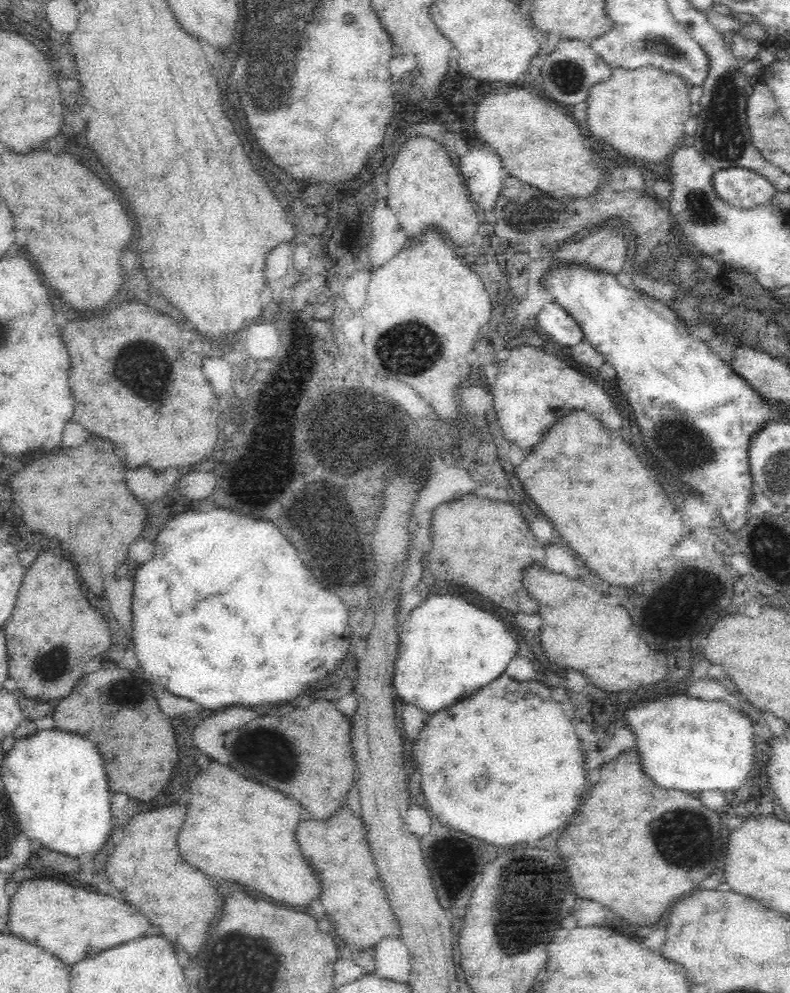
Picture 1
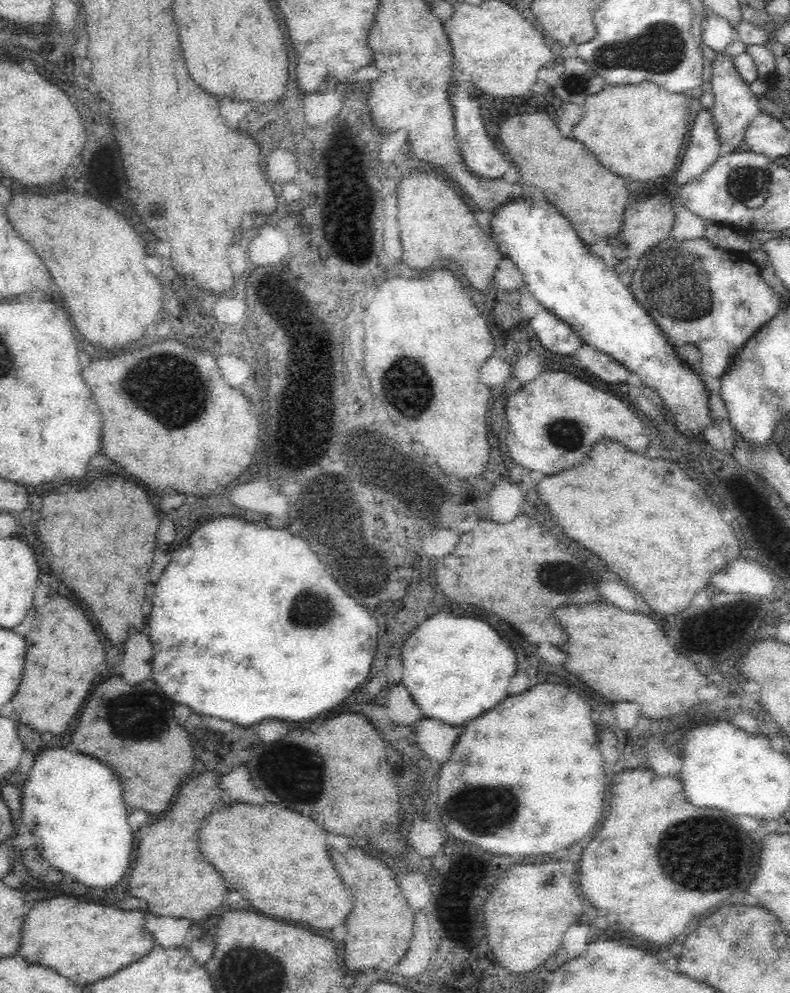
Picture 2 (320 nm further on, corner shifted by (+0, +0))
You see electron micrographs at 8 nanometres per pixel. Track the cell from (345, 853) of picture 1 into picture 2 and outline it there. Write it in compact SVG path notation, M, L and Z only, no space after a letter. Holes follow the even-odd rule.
M352 846L342 854L340 850L328 847L330 861L354 900L352 910L344 920L348 932L344 938L344 962L350 970L374 966L388 971L406 952L412 938L412 912L408 910L407 900L396 886L393 872L386 863L370 857L362 847Z

